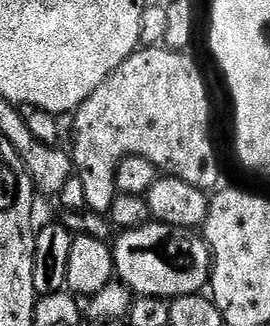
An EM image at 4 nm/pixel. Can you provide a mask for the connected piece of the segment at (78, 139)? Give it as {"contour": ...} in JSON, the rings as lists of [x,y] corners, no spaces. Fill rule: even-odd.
{"contour":[[[141,47],[132,53],[118,70],[74,113],[76,125],[72,128],[70,155],[75,175],[80,176],[85,202],[91,211],[106,214],[117,196],[116,171],[126,158],[141,156],[150,158],[161,173],[177,176],[190,186],[212,190],[220,180],[220,164],[216,161],[216,148],[208,133],[208,88],[200,68],[191,60],[191,55],[171,52],[169,48]]]}

